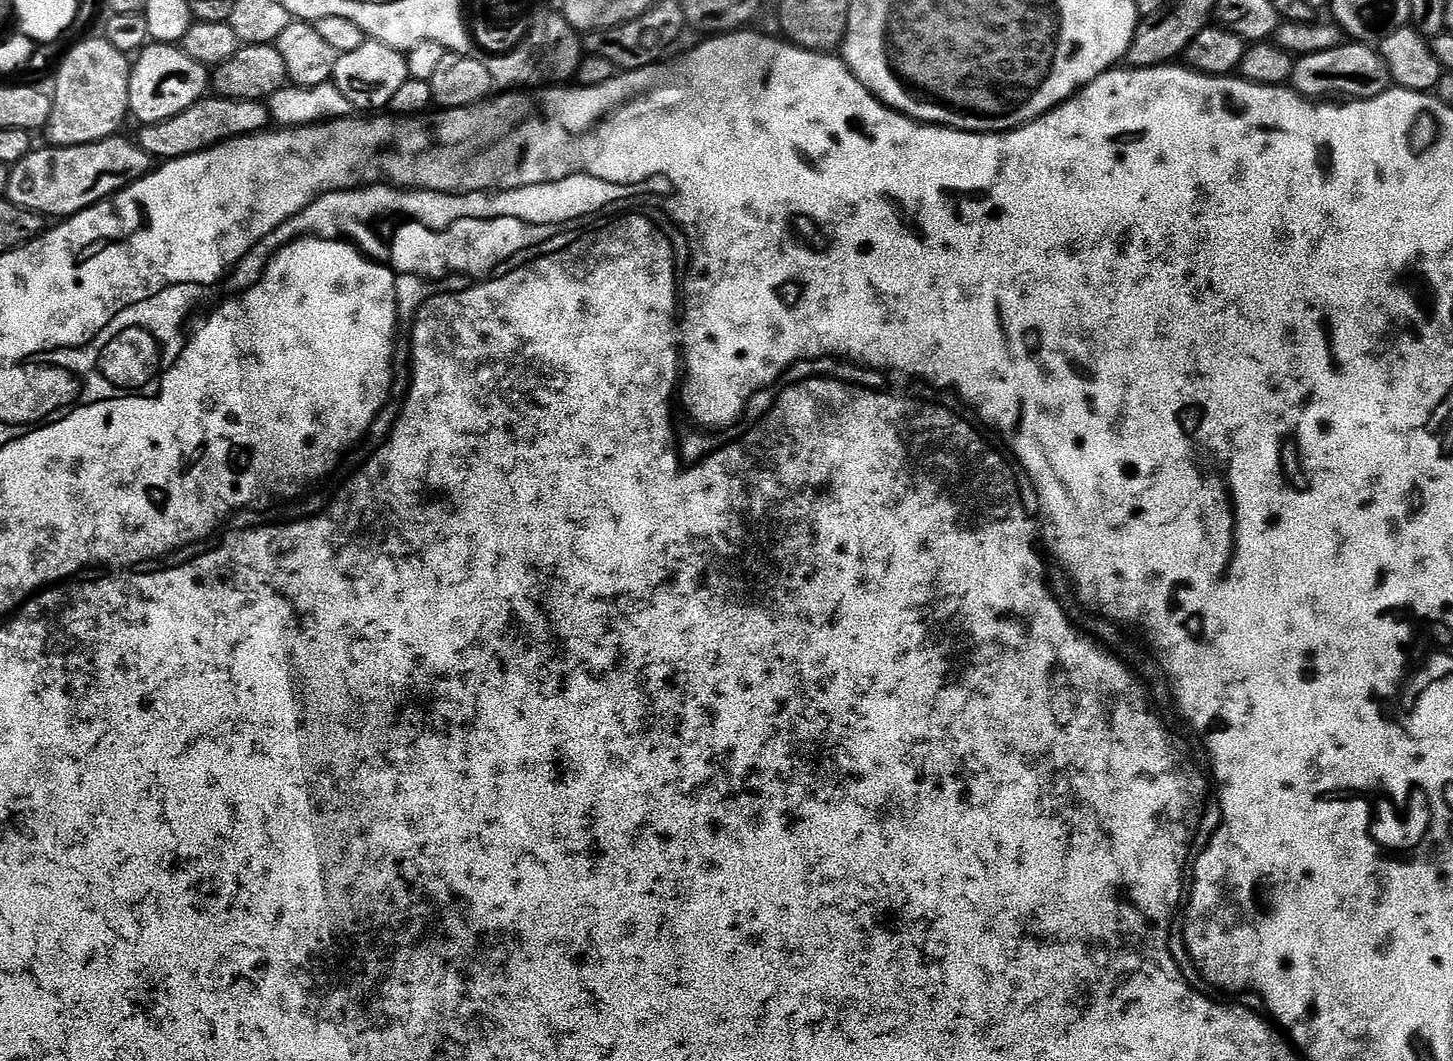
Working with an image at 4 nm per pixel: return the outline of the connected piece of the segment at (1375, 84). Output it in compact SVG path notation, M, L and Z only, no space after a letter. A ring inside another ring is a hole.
M1345 42L1322 54L1301 56L1293 63L1291 87L1305 98L1351 98L1372 100L1391 87L1389 68L1370 44Z

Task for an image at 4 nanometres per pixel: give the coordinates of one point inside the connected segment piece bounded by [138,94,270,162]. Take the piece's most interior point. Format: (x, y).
(214, 120)

